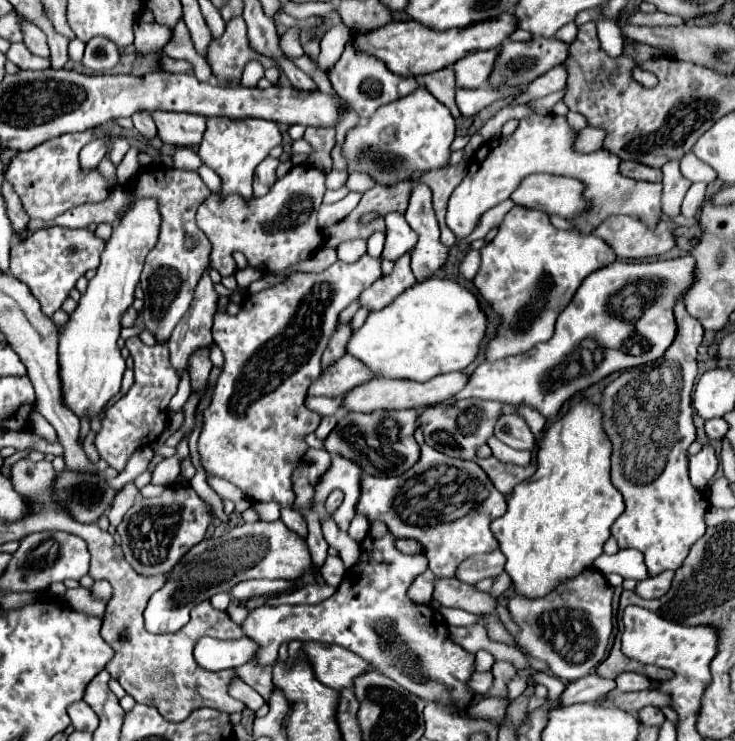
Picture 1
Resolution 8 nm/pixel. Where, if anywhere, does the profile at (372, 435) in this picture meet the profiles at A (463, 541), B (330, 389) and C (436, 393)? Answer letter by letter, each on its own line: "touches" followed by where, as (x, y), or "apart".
A: touches (396, 474)
B: apart
C: touches (380, 408)

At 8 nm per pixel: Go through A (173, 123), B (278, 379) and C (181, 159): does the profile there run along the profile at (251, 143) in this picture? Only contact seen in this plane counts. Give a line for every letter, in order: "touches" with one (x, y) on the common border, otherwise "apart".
A: touches (203, 133)
B: apart
C: touches (198, 154)

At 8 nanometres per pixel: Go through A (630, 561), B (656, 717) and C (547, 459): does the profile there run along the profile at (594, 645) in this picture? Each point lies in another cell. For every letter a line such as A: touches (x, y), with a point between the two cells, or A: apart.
A: touches (599, 570)
B: apart
C: touches (555, 587)

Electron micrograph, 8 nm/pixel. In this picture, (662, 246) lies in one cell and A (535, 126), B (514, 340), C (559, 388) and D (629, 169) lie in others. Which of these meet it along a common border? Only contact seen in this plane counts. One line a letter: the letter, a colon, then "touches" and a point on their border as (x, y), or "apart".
A: touches (632, 215)
B: touches (606, 242)
C: touches (628, 260)
D: apart

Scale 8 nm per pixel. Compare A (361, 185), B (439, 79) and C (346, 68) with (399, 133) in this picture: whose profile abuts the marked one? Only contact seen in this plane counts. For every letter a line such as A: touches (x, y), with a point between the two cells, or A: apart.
A: touches (366, 174)
B: touches (439, 101)
C: touches (392, 102)

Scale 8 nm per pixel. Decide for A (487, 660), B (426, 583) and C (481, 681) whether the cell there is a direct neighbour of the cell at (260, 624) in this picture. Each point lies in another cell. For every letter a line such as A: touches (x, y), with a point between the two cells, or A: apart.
A: touches (473, 663)
B: touches (409, 587)
C: touches (468, 686)

